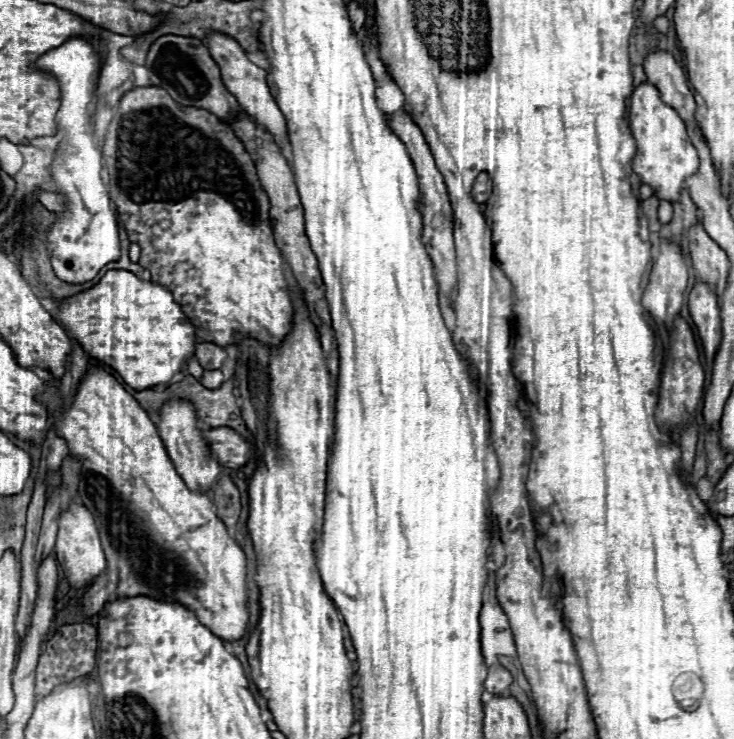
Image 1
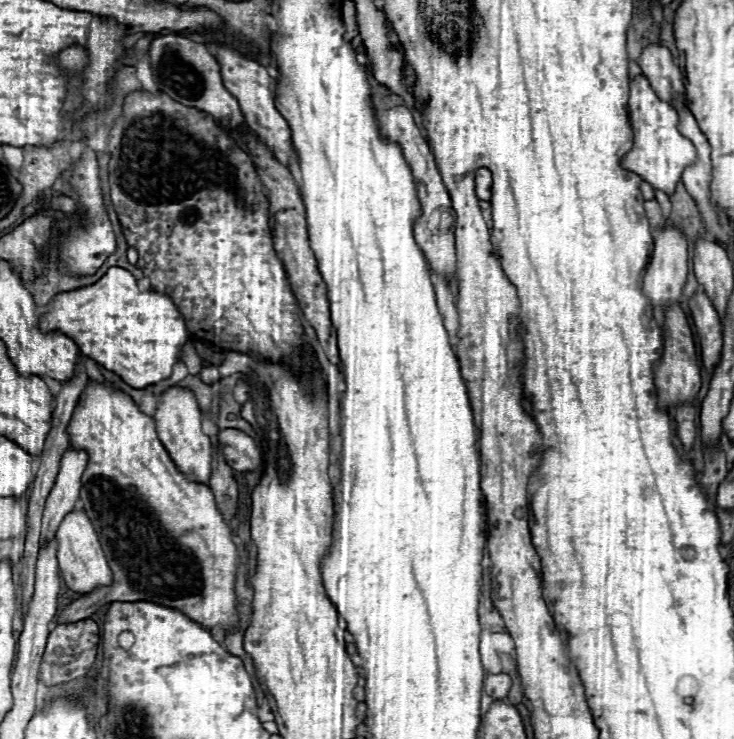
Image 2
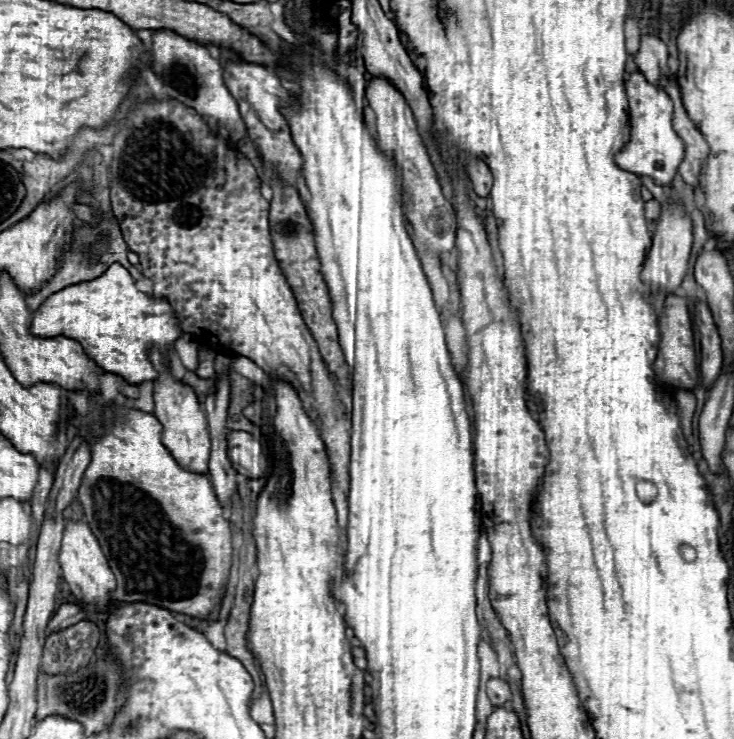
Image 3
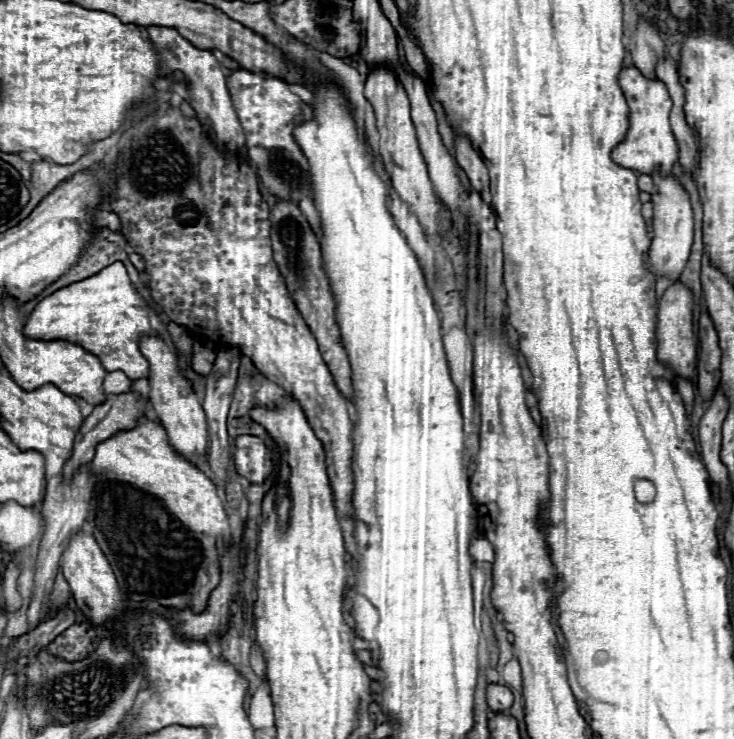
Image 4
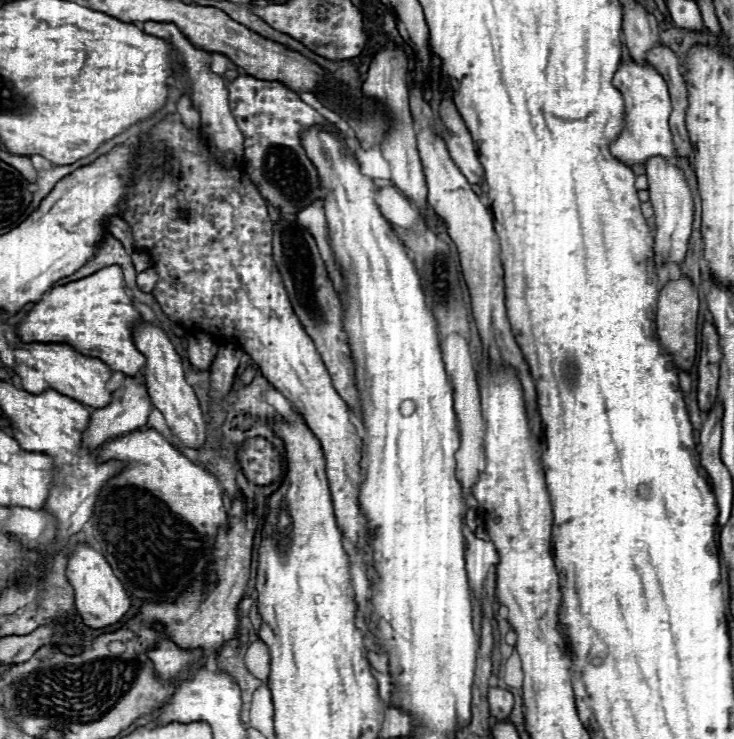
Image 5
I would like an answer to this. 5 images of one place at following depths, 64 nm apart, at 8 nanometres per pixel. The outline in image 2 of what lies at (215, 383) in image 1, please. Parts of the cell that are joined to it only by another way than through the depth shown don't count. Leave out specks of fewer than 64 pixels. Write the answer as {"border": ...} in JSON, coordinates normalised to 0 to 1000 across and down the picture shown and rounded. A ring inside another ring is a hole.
{"border":[[[278,493],[278,495],[275,495],[275,503],[272,503],[272,512],[275,512],[278,520],[292,520],[292,517],[297,517],[297,514],[300,514],[297,498]]]}

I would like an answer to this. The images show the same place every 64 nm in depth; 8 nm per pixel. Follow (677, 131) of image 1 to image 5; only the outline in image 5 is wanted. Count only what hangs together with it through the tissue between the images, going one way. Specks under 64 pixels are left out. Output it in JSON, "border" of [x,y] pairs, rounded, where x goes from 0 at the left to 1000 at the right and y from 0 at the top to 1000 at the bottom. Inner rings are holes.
{"border":[[[856,81],[845,87],[837,103],[837,116],[850,130],[853,160],[850,160],[847,181],[831,195],[834,211],[856,225],[864,225],[864,222],[877,225],[886,214],[894,214],[894,211],[905,217],[916,217],[921,211],[916,181],[910,173],[910,157],[916,152],[916,141],[902,103],[888,89],[875,89],[875,87],[866,87],[864,81]]]}

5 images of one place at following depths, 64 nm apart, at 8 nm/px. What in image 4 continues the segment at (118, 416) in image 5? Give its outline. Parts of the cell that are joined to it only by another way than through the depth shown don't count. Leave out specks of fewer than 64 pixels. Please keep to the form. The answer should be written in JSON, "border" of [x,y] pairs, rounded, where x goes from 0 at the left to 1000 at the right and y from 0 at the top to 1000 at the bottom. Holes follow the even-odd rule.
{"border":[[[185,530],[161,533],[161,536],[147,536],[142,547],[136,547],[136,549],[128,552],[128,558],[114,568],[112,579],[106,582],[106,590],[104,590],[101,606],[98,606],[98,614],[95,614],[95,620],[90,622],[90,628],[87,628],[87,633],[84,633],[84,636],[87,636],[87,639],[84,639],[87,647],[90,647],[90,650],[98,650],[101,641],[104,641],[114,628],[120,628],[120,625],[128,620],[128,604],[131,604],[134,598],[155,590],[161,582],[183,579],[191,563],[196,563],[196,552],[193,552],[191,536],[188,536]]]}

